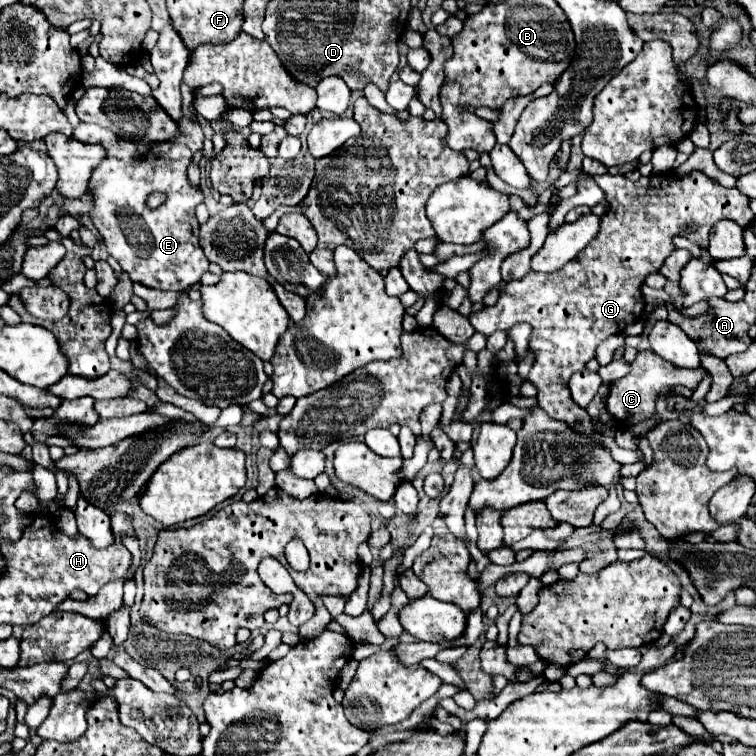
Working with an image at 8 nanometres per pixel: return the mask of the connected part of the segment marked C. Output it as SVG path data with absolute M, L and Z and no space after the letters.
M640 351L638 357L634 359L634 363L630 365L630 373L622 379L616 379L610 385L610 395L606 399L606 407L616 417L616 421L620 425L634 427L636 423L652 417L656 395L660 389L664 389L668 385L684 385L684 387L694 389L706 375L708 375L708 371L704 367L700 367L700 369L676 369L676 365L668 365L668 361L664 361L656 353Z

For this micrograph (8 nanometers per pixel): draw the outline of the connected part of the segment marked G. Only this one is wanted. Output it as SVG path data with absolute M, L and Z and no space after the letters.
M692 171L684 179L676 179L674 173L664 175L650 175L640 177L638 181L630 181L624 175L600 175L594 177L594 181L600 185L600 189L606 193L606 201L610 203L608 213L602 215L602 229L600 235L590 241L588 247L584 247L564 269L556 273L539 273L530 271L520 281L510 281L500 295L498 303L494 307L484 307L482 311L476 311L470 315L470 323L478 333L490 335L498 329L508 331L516 323L530 323L534 327L532 333L532 349L536 355L536 361L530 369L528 381L538 389L538 405L554 419L570 423L576 431L592 437L596 443L602 443L602 437L594 433L590 415L586 409L578 407L568 391L568 379L586 367L590 359L594 359L596 347L610 335L620 333L626 325L638 321L644 313L644 299L640 285L646 279L648 273L658 271L666 257L674 251L672 237L682 235L694 243L708 245L708 233L712 225L718 219L732 219L738 225L746 227L754 221L754 213L750 209L750 197L740 193L736 187L722 187L702 171Z

